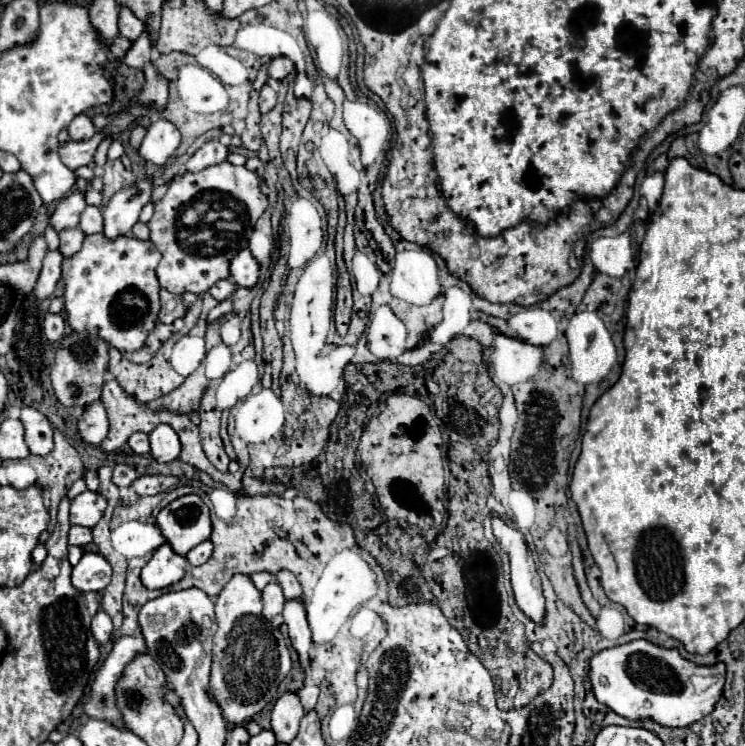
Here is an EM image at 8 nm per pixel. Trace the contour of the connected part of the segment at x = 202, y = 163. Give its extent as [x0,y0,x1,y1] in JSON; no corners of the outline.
[185,139,229,171]

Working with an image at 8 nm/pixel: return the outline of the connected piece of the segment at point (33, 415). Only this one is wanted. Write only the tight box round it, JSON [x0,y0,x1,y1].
[19,407,53,455]

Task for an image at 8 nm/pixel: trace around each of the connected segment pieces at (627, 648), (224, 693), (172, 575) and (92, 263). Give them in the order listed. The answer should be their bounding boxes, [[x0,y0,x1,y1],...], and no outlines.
[[589,639,725,727],[211,573,291,725],[141,543,187,589],[63,233,161,351]]

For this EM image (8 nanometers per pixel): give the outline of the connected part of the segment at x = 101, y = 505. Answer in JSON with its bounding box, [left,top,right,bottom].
[71,489,107,527]

